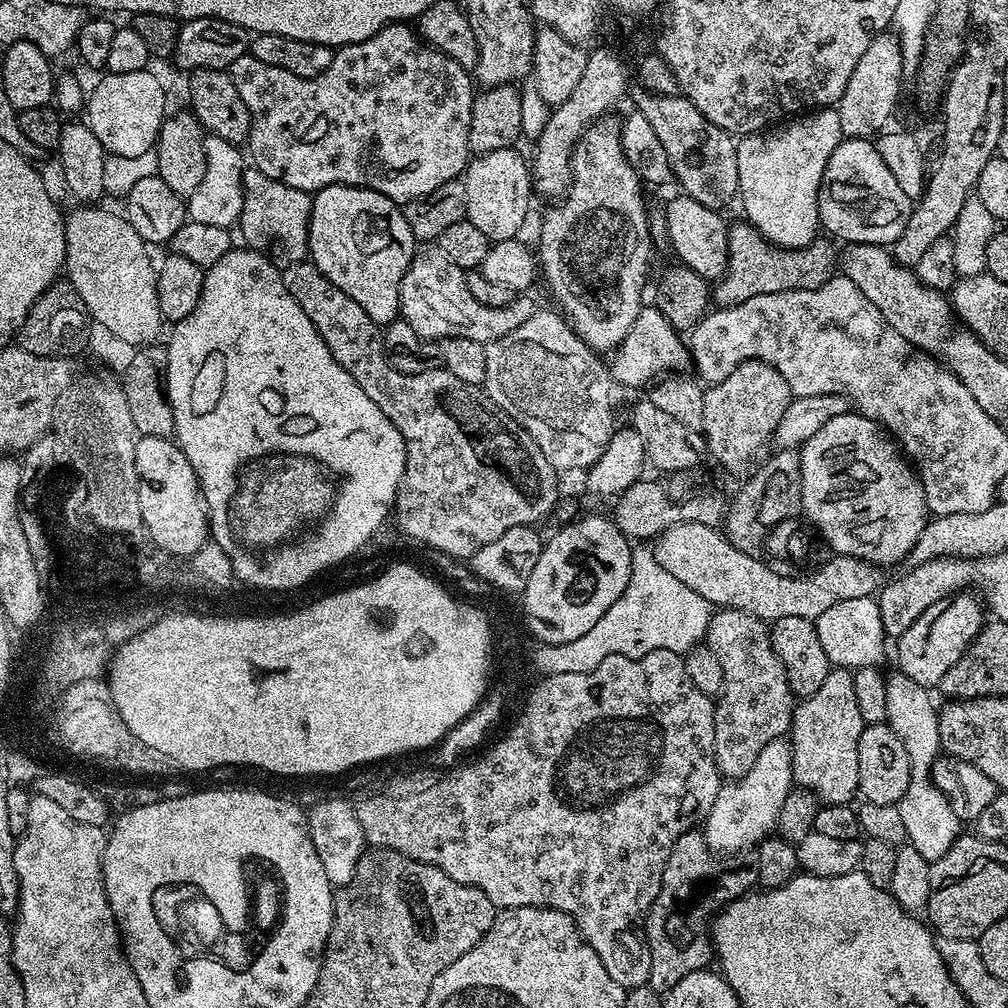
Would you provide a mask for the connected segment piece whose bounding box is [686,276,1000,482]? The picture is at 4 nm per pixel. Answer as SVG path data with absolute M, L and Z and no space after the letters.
M834 276L812 291L758 294L754 298L746 298L746 302L741 304L709 311L697 321L686 340L694 368L696 364L695 375L705 385L715 386L728 380L740 365L747 364L749 360L759 360L786 378L793 396L835 392L850 394L861 416L875 420L881 428L891 433L907 459L918 469L921 480L958 479L960 471L979 460L982 449L990 442L989 435L991 432L999 433L1000 427L994 418L990 418L990 414L986 414L986 410L982 410L982 406L978 406L978 402L974 402L970 390L962 386L953 372L927 355L913 354L908 341L901 338L898 330L894 330L886 318L882 318L878 306L872 308L874 302L868 304L868 308L856 308L856 320L820 320L822 312L824 316L836 313L836 308L840 308L836 302L848 296L842 292L852 288L853 284L843 276Z

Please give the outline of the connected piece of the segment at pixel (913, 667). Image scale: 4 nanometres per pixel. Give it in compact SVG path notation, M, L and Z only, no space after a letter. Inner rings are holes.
M953 594L947 600L940 600L926 609L922 618L918 618L918 622L914 622L914 626L910 626L910 630L906 630L895 641L895 667L902 675L918 682L919 686L929 690L935 689L946 670L950 670L950 666L954 666L954 662L962 658L962 654L985 623L985 609L975 595Z

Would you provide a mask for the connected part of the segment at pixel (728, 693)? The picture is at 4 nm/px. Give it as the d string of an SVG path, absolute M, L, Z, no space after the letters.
M737 608L711 613L706 637L708 649L722 666L723 685L714 707L714 754L721 777L739 778L754 766L762 746L781 739L791 729L794 697L786 670L774 654L769 625Z

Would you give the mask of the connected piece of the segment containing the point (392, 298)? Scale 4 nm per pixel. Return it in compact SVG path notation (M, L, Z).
M335 184L312 196L308 227L311 263L342 294L350 294L378 325L387 326L400 316L400 283L417 247L401 205L372 188Z

